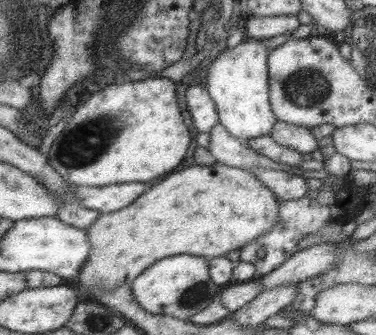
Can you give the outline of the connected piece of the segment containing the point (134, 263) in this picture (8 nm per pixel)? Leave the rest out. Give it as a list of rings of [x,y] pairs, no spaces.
[[[195,163],[191,165],[186,164],[186,169],[182,169],[182,171],[178,171],[178,173],[172,173],[172,175],[168,175],[166,179],[156,181],[154,187],[149,189],[144,195],[140,195],[132,205],[128,205],[128,207],[124,207],[124,209],[119,209],[116,213],[101,213],[99,218],[86,229],[87,240],[90,242],[91,248],[87,260],[79,271],[80,285],[86,287],[87,291],[88,287],[101,287],[101,289],[105,289],[106,291],[114,291],[118,285],[127,282],[131,284],[147,267],[150,267],[163,257],[188,254],[209,259],[218,256],[226,256],[228,252],[240,249],[243,245],[250,243],[259,235],[262,235],[262,233],[271,230],[271,227],[276,223],[278,217],[279,201],[280,199],[272,193],[272,190],[268,189],[250,170],[228,167],[228,165],[218,163],[208,165],[208,167],[202,167],[202,165],[196,165]]]

